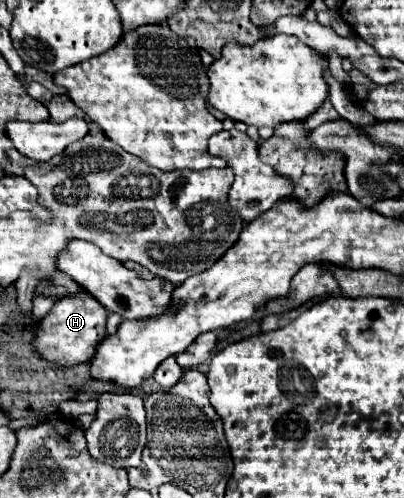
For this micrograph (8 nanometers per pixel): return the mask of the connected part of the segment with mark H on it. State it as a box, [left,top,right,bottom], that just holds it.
[33,293,107,367]

